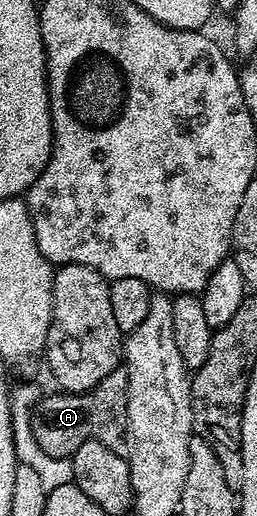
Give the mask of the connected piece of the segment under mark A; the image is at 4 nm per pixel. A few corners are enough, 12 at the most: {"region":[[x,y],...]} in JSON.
{"region":[[118,366],[91,392],[56,390],[32,413],[47,455],[70,458],[97,440],[127,456],[126,420],[112,392]]}

